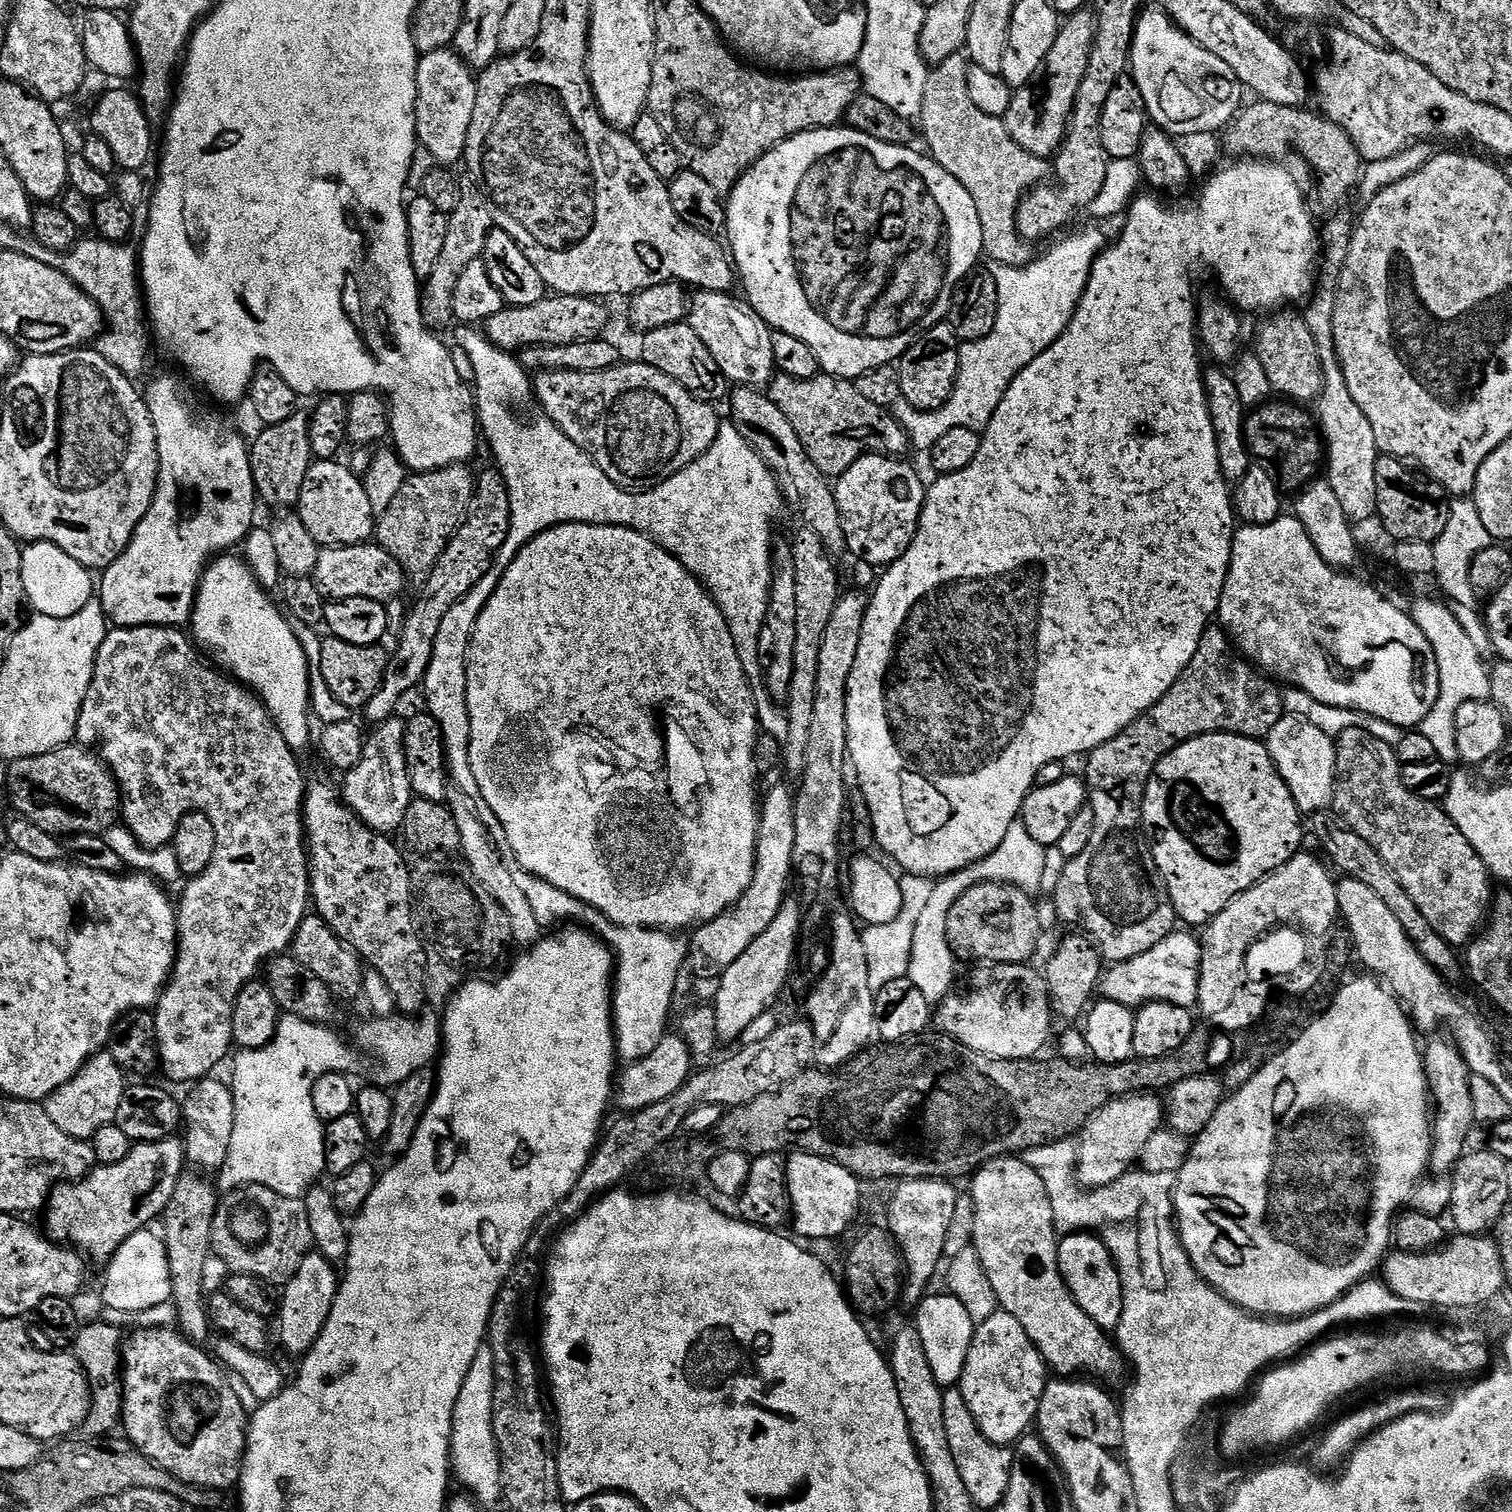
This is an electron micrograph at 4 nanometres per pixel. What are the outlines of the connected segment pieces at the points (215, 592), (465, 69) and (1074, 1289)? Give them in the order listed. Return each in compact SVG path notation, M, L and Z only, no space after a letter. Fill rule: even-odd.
M221 554L215 557L209 563L204 577L200 579L200 590L196 593L196 608L190 621L190 629L192 628L193 632L191 635L195 643L207 653L215 667L223 670L233 680L239 680L245 688L255 692L264 701L282 738L286 738L293 752L303 753L303 748L314 740L314 732L312 736L314 716L307 656L295 636L289 617L280 608L281 613L276 609L275 602L271 600L272 596L256 580L256 576L245 561L239 555L238 557L232 555L236 554Z
M451 47L423 53L416 75L416 139L440 166L456 166L464 158L466 136L474 119L477 77Z
M1089 1232L1065 1235L1058 1246L1058 1266L1070 1294L1099 1328L1114 1330L1122 1322L1124 1291L1118 1266L1099 1236Z

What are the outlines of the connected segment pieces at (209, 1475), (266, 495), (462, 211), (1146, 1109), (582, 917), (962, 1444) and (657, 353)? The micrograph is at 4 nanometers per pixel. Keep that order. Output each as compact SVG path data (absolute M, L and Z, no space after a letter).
M148 1328L128 1336L122 1355L122 1432L143 1456L174 1474L174 1478L224 1492L239 1485L250 1416L242 1410L242 1402L238 1402L238 1394L234 1394L225 1369L204 1351L201 1345L168 1328Z
M297 414L286 422L267 425L264 433L250 444L252 473L259 499L272 508L292 510L299 505L302 482L306 482L306 470L314 463L311 450L309 417Z
M461 187L458 206L454 206L454 210L448 217L446 243L442 246L442 254L438 257L438 266L434 266L434 270L422 284L420 309L424 315L424 321L433 330L441 330L440 328L453 323L454 289L458 278L462 278L462 270L466 270L470 262L483 257L486 238L492 233L494 227L493 205L479 187L471 187Z
M1137 1094L1112 1100L1079 1133L1076 1150L1076 1179L1085 1189L1101 1188L1127 1176L1139 1161L1142 1150L1166 1124L1166 1108L1156 1094Z
M532 882L534 892L528 894L528 898L536 900L536 907L542 918L548 917L552 920L568 920L569 925L583 928L586 932L600 937L609 948L612 949L614 957L614 991L612 993L612 1015L614 1017L614 1027L616 1030L616 1045L618 1047L618 1056L621 1061L635 1062L647 1058L650 1054L654 1054L654 1050L662 1038L669 1031L668 1016L673 1015L672 999L674 998L674 986L678 982L678 974L686 966L684 960L690 956L690 944L687 939L679 940L679 935L673 934L668 930L659 928L627 928L621 924L615 924L610 918L606 918L606 914L602 914L602 910L598 910L594 906L590 906L586 902L582 902L578 898L574 898L565 892L555 895L550 899L549 903L545 903L546 888L538 886L536 882Z
M959 1387L947 1389L944 1394L946 1406L946 1430L950 1434L950 1450L954 1450L958 1470L962 1474L962 1482L966 1482L966 1490L970 1490L970 1498L977 1509L994 1510L1006 1498L1006 1492L1012 1478L1012 1468L1016 1458L1011 1447L992 1444L978 1430L970 1410L964 1407L964 1399Z
M681 322L674 326L662 326L662 330L650 330L643 333L642 340L644 345L641 346L640 352L643 363L654 366L654 370L660 370L674 382L678 382L686 390L695 394L698 400L707 400L709 402L722 401L729 395L730 382L722 374L718 362L710 355L710 350L706 350L698 334L687 322Z

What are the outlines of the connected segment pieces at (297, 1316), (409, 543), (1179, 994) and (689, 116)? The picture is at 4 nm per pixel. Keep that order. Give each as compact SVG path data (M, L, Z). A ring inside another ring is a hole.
M317 1250L309 1252L308 1257L298 1266L298 1274L292 1281L285 1283L282 1288L282 1299L278 1321L278 1344L289 1356L303 1357L318 1342L326 1322L330 1318L330 1310L334 1306L334 1298L340 1289L341 1277L336 1276L337 1265L327 1260Z
M455 464L433 472L417 472L398 490L390 510L379 513L374 533L375 543L385 548L402 566L405 577L416 586L423 586L430 578L438 558L446 546L460 532L470 510L476 489L476 476L468 464Z
M1173 930L1158 946L1146 950L1146 954L1138 954L1138 958L1111 965L1098 985L1099 995L1133 1010L1156 1002L1195 1009L1200 989L1200 942L1195 935L1180 931Z
M692 2L692 4L670 5L669 8L665 10L664 16L662 12L662 19L659 21L658 28L658 53L652 60L652 81L650 82L647 111L658 118L662 130L666 130L666 138L670 138L670 142L674 142L674 150L678 150L681 161L686 165L686 168L694 174L701 175L702 178L706 180L707 185L716 191L721 198L728 197L734 190L736 181L744 177L745 170L751 168L753 164L760 161L770 150L774 150L774 146L778 146L791 136L797 136L803 132L813 132L815 128L837 127L837 125L847 117L850 106L862 92L861 76L859 72L857 72L857 69L852 66L833 70L827 74L800 74L795 78L789 78L784 74L769 74L764 70L756 70L760 72L751 72L751 70L748 69L751 67L749 67L747 63L737 59L733 49L729 47L723 36L719 34L713 35L712 48L708 45L708 28L710 32L710 21L706 13L700 9L699 3L696 2Z

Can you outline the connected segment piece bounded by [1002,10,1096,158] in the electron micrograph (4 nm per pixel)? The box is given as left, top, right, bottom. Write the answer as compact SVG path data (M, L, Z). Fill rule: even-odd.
M1081 10L1060 26L1058 38L1050 54L1046 54L1044 67L1026 86L1015 89L1010 110L1002 117L1006 130L1022 150L1035 156L1055 157L1060 143L1068 132L1068 119L1072 116L1074 98L1078 98L1078 86L1086 78L1086 66L1090 66L1090 50L1094 46L1096 17L1091 11Z

